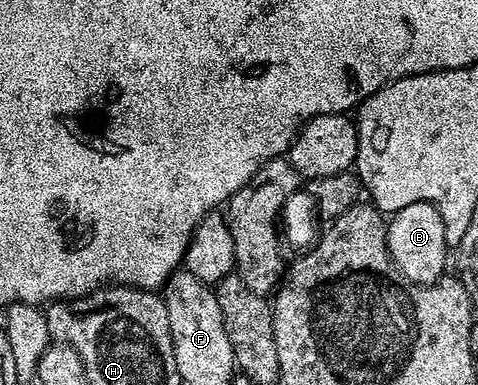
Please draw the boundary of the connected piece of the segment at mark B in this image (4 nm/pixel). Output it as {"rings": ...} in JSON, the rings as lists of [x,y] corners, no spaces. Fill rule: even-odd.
{"rings":[[[414,203],[394,212],[387,223],[387,252],[395,268],[411,283],[438,283],[444,278],[449,254],[439,210],[431,203]]]}

